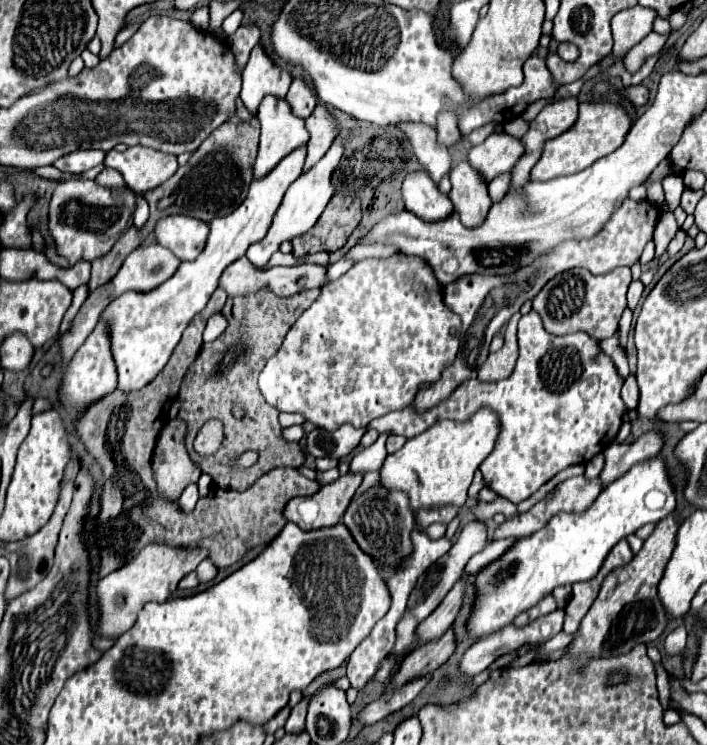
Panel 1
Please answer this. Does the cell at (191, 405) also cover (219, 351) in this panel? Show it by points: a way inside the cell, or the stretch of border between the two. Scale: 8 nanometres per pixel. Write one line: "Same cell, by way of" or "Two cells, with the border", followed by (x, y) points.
Same cell, by way of (191, 401)

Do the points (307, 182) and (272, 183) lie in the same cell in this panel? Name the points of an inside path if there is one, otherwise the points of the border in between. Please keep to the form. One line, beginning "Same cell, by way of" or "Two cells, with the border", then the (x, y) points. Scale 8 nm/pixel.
Two cells, with the border (245, 256), (248, 247), (252, 243), (257, 243), (266, 236), (269, 224), (272, 224), (273, 216), (281, 205), (285, 192), (303, 172)

